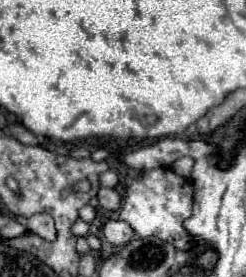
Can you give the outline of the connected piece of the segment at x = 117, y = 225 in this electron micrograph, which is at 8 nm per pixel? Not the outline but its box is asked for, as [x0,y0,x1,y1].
[103,219,133,247]

